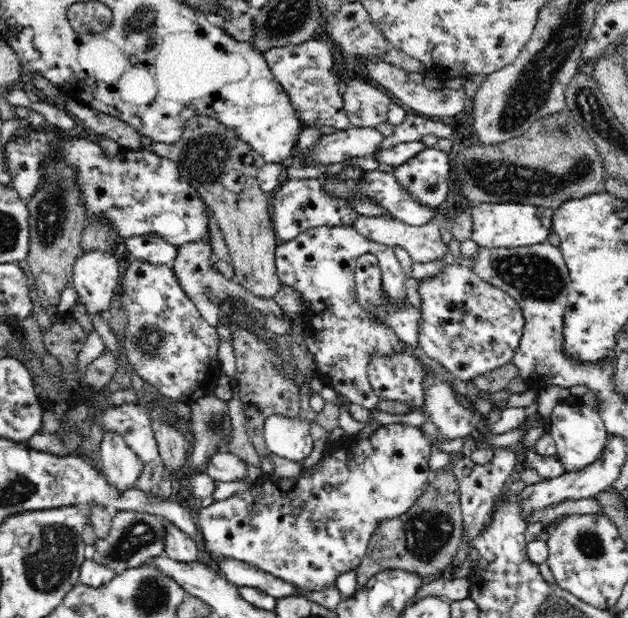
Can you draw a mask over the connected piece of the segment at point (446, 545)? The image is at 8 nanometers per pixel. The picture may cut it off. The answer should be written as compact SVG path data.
M450 466L435 472L435 479L430 481L425 493L420 495L417 502L400 518L380 523L372 535L368 549L362 562L356 567L356 580L358 587L362 587L379 571L387 569L401 569L421 576L424 580L445 574L461 547L463 537L463 519L460 507L459 484Z

